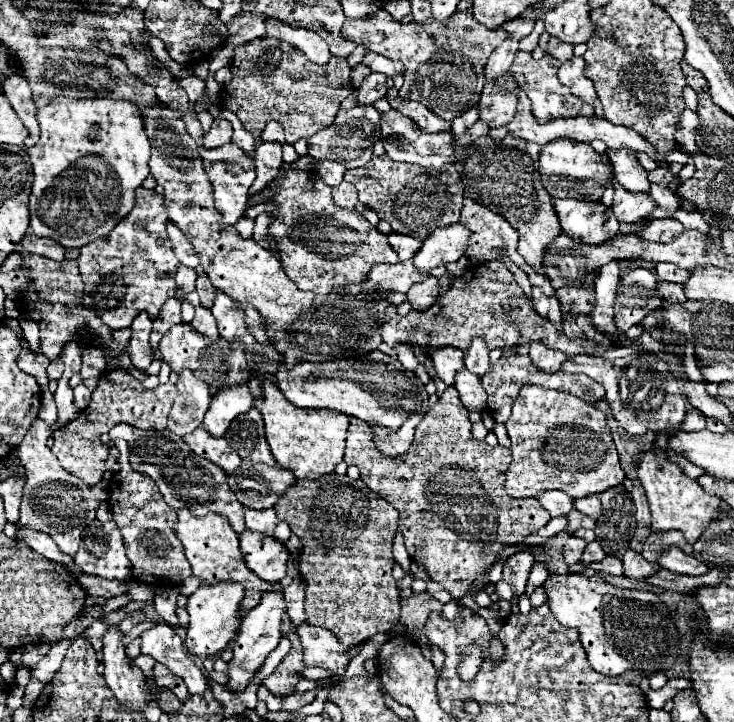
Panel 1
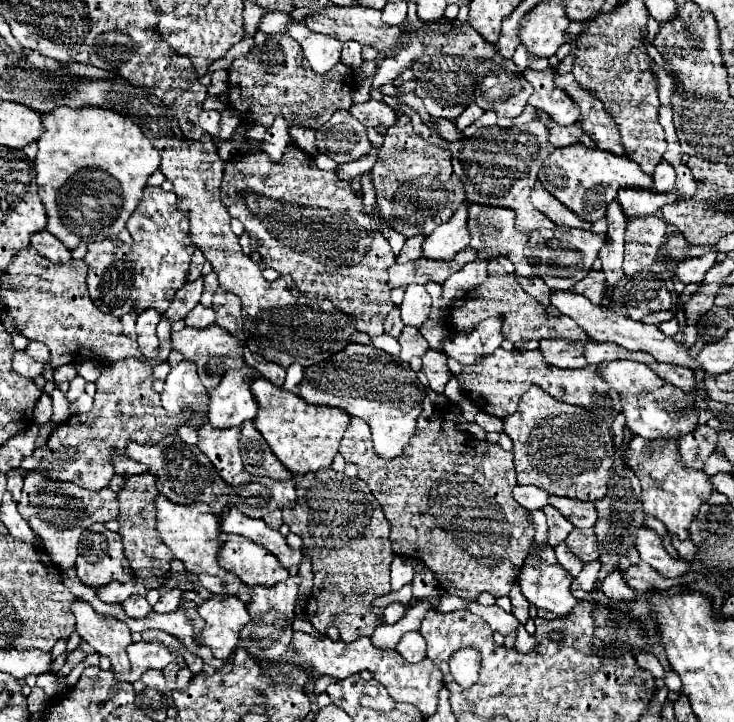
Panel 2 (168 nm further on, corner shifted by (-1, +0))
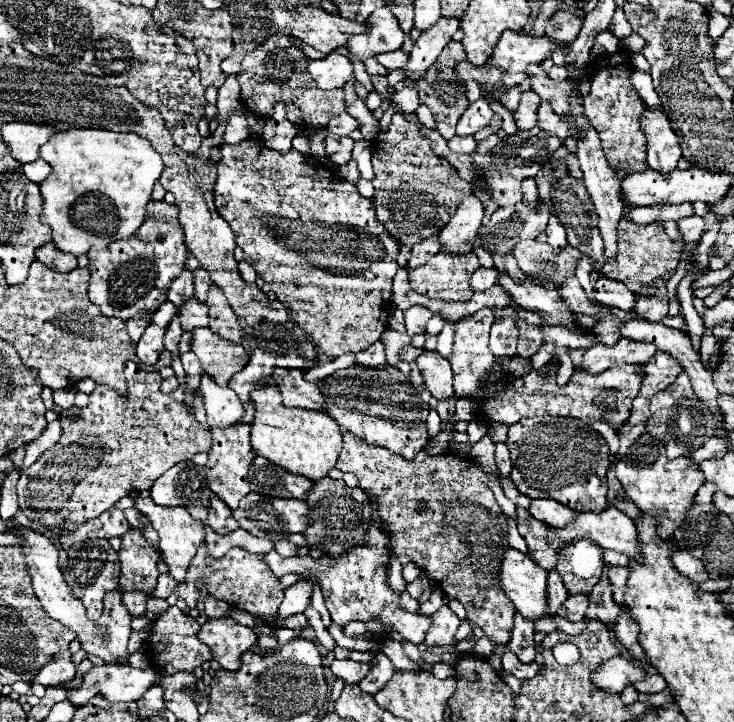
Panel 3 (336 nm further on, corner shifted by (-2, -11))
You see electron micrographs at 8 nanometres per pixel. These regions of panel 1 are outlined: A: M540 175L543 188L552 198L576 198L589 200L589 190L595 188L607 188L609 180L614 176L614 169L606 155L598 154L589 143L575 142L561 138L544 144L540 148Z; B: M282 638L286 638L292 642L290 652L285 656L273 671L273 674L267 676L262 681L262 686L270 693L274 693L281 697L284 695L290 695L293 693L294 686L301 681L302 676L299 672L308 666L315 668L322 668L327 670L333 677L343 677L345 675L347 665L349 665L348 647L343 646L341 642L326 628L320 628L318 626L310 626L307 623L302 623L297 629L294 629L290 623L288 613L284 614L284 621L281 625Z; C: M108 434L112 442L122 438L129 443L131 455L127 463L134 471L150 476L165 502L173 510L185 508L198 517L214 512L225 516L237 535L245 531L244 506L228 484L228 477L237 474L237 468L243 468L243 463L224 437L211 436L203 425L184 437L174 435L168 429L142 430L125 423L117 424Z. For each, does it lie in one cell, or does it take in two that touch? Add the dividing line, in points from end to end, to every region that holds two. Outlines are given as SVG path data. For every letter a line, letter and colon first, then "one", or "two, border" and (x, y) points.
A: one
B: two, border (296, 629), (296, 636), (301, 647), (302, 662), (305, 666)
C: two, border (184, 437), (183, 440), (195, 454), (213, 461), (228, 476)

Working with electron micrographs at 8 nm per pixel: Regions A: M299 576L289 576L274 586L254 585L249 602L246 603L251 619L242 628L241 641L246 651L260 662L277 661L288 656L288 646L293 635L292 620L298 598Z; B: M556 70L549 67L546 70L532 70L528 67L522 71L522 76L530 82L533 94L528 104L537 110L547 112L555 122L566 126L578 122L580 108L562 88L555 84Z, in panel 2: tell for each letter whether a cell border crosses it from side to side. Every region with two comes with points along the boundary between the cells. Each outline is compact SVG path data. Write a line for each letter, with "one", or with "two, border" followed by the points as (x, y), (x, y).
A: one
B: one

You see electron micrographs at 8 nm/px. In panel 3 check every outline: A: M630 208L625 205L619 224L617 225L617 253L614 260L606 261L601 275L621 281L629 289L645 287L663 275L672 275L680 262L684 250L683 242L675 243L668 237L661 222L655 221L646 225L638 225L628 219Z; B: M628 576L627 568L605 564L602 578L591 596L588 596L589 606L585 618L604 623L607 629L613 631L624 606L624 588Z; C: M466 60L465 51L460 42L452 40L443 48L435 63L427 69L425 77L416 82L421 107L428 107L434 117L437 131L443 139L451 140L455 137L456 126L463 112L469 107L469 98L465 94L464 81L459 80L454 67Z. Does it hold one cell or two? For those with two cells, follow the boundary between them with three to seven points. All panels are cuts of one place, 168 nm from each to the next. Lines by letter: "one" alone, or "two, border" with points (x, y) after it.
A: one
B: two, border (609, 565), (605, 574), (607, 583), (611, 588), (611, 596), (622, 607)
C: one

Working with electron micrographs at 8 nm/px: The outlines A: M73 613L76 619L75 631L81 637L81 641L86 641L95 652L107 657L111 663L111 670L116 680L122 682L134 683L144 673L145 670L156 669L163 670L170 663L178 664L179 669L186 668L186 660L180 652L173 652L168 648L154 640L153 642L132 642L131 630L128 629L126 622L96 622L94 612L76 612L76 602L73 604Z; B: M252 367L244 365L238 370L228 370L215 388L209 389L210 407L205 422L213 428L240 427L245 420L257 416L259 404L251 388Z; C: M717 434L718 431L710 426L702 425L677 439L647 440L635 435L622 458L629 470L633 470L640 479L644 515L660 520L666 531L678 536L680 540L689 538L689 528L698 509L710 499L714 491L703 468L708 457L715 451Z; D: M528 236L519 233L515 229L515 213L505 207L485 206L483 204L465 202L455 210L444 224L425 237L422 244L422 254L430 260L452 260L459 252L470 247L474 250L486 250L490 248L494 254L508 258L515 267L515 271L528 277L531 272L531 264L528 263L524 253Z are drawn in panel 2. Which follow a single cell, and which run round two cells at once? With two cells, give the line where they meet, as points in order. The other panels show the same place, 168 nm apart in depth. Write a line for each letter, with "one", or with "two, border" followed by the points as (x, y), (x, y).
A: two, border (131, 641), (125, 648), (130, 670), (128, 673), (115, 675)
B: one
C: two, border (677, 439), (678, 459), (681, 463), (691, 470), (702, 471)
D: two, border (467, 202), (466, 227), (470, 237), (469, 244)

